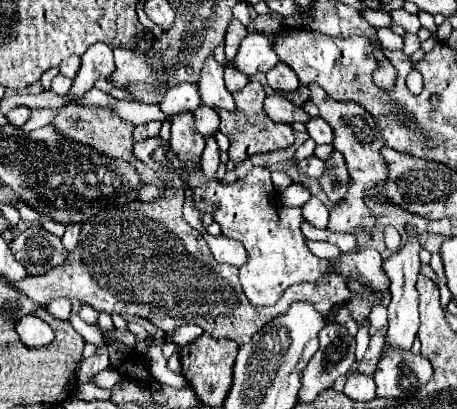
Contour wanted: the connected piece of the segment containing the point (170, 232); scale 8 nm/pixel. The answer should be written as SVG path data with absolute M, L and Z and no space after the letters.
M168 188L166 198L158 198L154 202L132 202L124 206L114 206L106 212L96 214L92 220L88 220L80 230L80 240L74 252L68 254L62 266L52 268L50 272L42 276L28 276L22 284L16 284L18 290L26 292L26 296L42 306L46 306L50 300L56 298L70 298L80 300L100 312L108 314L122 314L122 316L140 316L150 320L158 330L164 332L164 336L172 336L172 332L186 324L196 324L204 332L208 332L214 338L230 338L236 340L238 346L246 344L262 326L266 326L270 320L280 316L290 308L294 302L308 302L316 306L316 310L326 318L332 308L344 306L350 300L350 290L344 284L344 278L336 272L326 272L322 278L318 278L312 284L298 284L292 286L282 300L274 306L252 306L238 282L238 270L228 264L220 264L210 248L204 236L194 230L182 216L182 204L184 204L184 190L182 188Z

